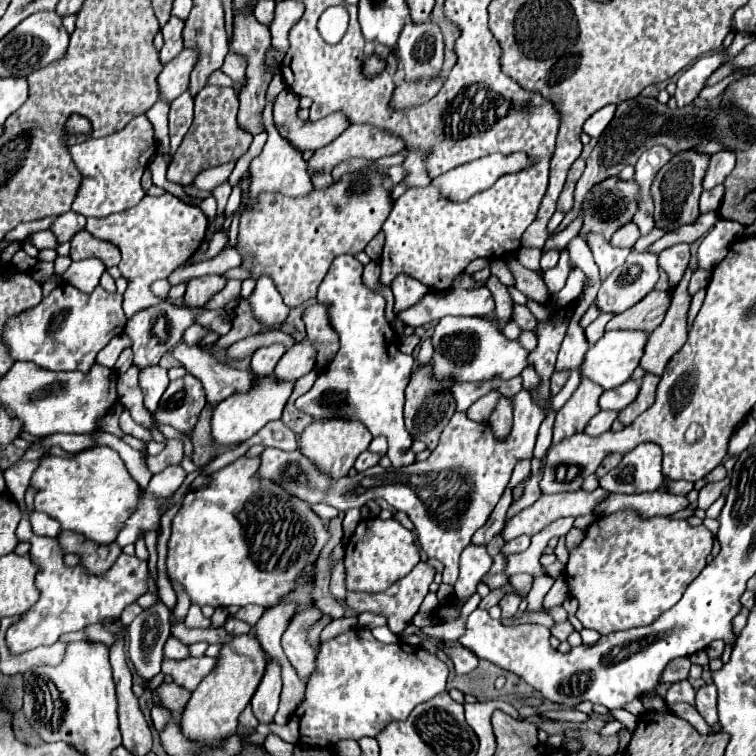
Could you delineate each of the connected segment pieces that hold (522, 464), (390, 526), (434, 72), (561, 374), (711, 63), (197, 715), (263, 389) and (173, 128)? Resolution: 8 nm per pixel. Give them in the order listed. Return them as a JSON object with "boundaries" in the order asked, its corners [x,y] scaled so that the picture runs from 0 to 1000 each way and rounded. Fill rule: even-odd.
{"boundaries":[[[[685,608],[680,627],[675,632],[675,646],[680,646],[683,640],[688,640],[701,626],[701,608]]],[[[521,685],[479,688],[458,720],[455,754],[460,783],[508,783],[521,770],[534,765],[556,743],[556,728],[548,704],[537,701]]],[[[540,29],[526,50],[524,74],[529,90],[537,98],[537,108],[550,108],[561,103],[577,103],[585,93],[587,56],[582,37],[571,29],[545,32]]],[[[746,489],[738,492],[734,491],[733,495],[730,495],[730,511],[728,511],[728,516],[730,516],[730,524],[741,519],[741,513],[743,513],[751,503],[754,493],[754,489]]],[[[958,66],[950,71],[942,71],[942,74],[929,74],[910,93],[902,95],[902,101],[897,103],[894,124],[892,124],[899,143],[913,138],[926,124],[934,103],[955,85],[955,74],[958,74]]],[[[228,817],[228,836],[233,844],[238,844],[243,852],[257,852],[257,849],[275,849],[275,852],[296,852],[291,862],[291,873],[286,884],[265,902],[265,907],[254,915],[241,947],[238,947],[238,963],[241,971],[251,981],[262,981],[267,987],[286,989],[291,987],[302,974],[312,968],[315,960],[315,947],[317,942],[331,931],[347,894],[352,886],[349,878],[349,862],[347,854],[339,844],[323,839],[304,844],[296,831],[272,831],[272,833],[249,833],[241,823],[230,825]]],[[[360,497],[357,500],[341,500],[339,511],[328,521],[312,521],[299,529],[294,529],[280,548],[280,585],[294,587],[294,590],[307,590],[307,587],[320,587],[328,579],[333,579],[344,566],[349,566],[354,558],[368,556],[373,548],[373,540],[386,519],[386,505],[368,508]]],[[[246,119],[243,124],[238,124],[225,138],[222,159],[225,159],[225,193],[228,193],[228,204],[238,193],[243,177],[249,175],[249,169],[254,164],[254,151],[257,151],[257,130],[249,127],[249,119]]]]}

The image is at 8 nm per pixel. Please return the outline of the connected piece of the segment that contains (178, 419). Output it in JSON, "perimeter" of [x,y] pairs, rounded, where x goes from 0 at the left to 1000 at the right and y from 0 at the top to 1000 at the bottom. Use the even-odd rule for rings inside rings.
{"perimeter":[[[246,495],[225,505],[204,545],[204,556],[209,561],[225,561],[238,571],[254,571],[270,534],[270,511],[254,495]]]}

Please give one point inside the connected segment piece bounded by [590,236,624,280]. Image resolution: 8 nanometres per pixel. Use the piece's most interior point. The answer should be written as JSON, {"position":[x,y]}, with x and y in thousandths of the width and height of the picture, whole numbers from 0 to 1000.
{"position":[803,341]}

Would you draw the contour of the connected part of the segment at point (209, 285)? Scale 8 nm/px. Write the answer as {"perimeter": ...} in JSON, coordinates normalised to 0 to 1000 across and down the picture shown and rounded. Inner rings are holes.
{"perimeter":[[[267,365],[257,368],[249,373],[246,389],[243,389],[243,402],[249,407],[265,407],[270,405],[288,384],[294,384],[299,376],[296,365]]]}

